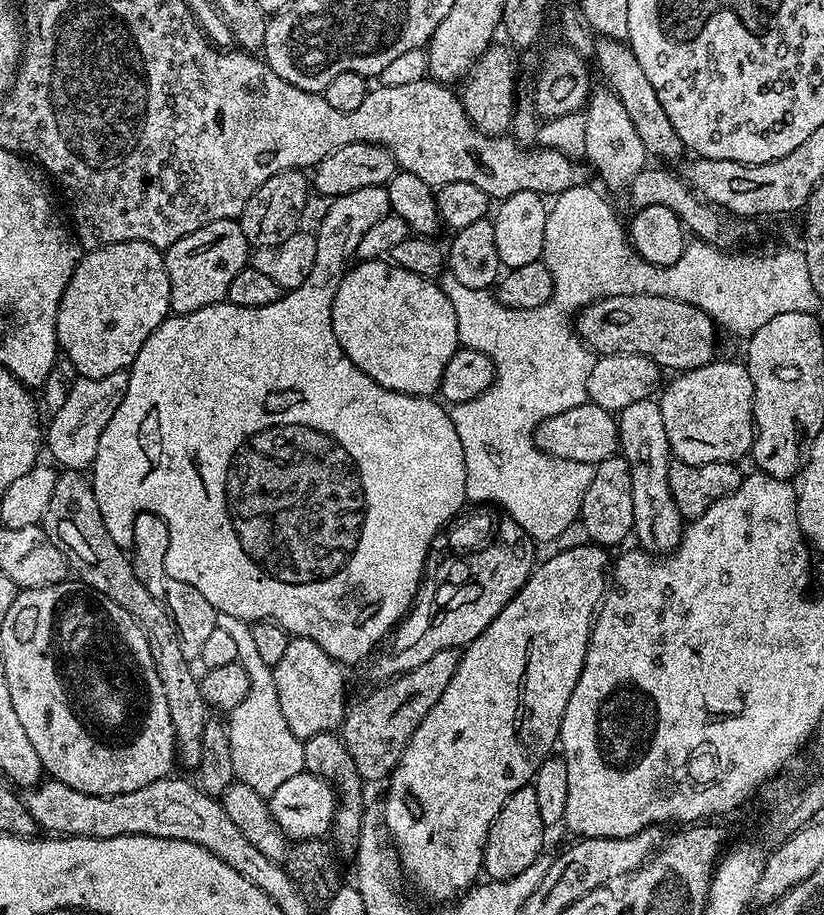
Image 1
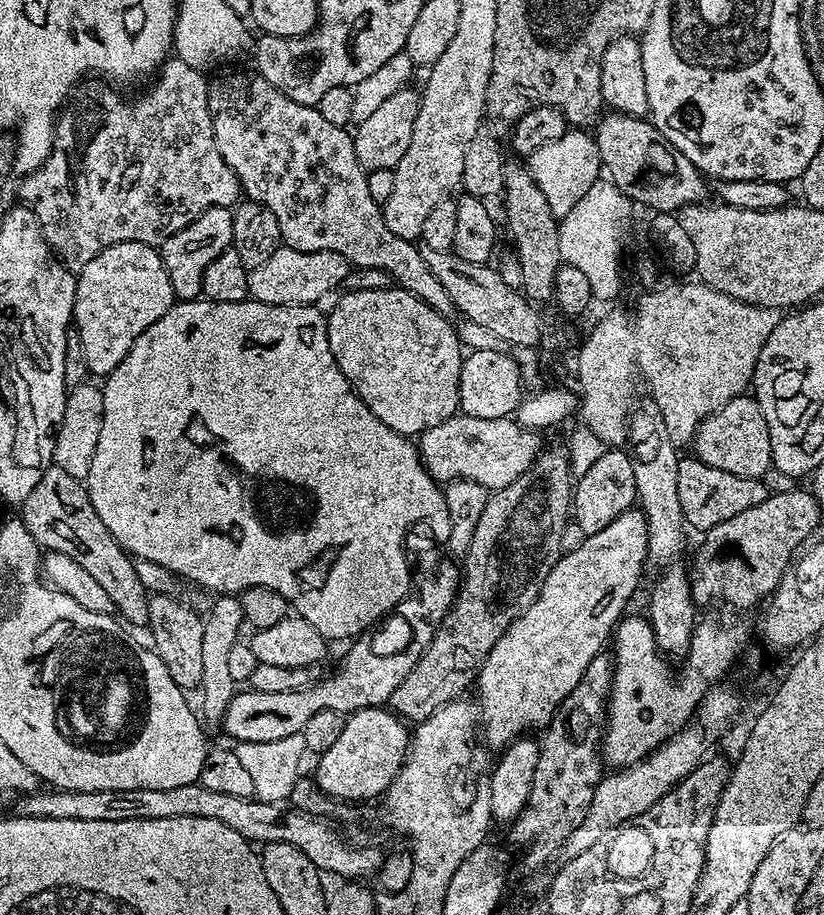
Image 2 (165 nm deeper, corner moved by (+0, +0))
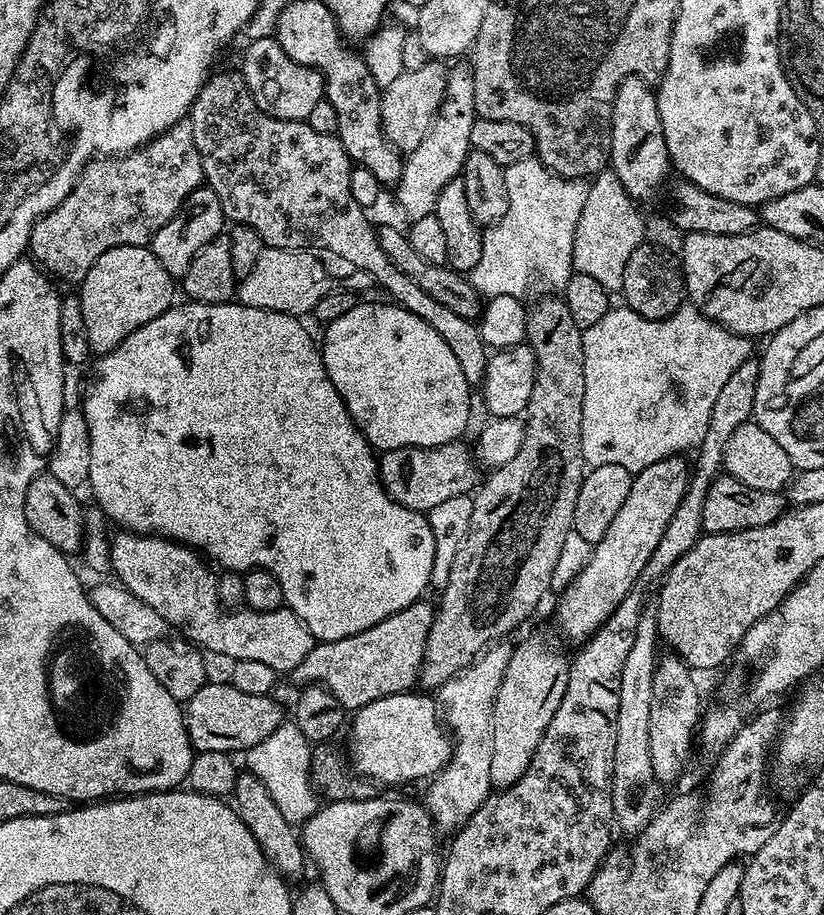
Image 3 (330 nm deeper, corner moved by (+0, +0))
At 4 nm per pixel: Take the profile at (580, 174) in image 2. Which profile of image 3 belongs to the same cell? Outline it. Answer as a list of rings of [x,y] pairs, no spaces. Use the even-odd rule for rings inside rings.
[[[539,158],[509,164],[504,173],[508,195],[506,214],[500,223],[491,225],[483,233],[478,266],[474,266],[470,274],[472,285],[484,298],[502,294],[524,298],[531,288],[541,288],[539,291],[544,294],[559,293],[574,271],[574,234],[578,230],[578,218],[582,218],[582,206],[586,206],[589,181],[567,180],[564,176],[556,176]]]

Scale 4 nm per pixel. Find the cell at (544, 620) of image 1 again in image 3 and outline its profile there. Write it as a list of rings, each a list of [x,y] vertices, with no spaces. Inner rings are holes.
[[[679,455],[670,456],[633,475],[630,494],[626,502],[622,502],[622,510],[614,517],[614,522],[610,522],[610,530],[594,545],[592,556],[581,572],[559,593],[556,616],[561,630],[570,639],[589,640],[622,598],[637,587],[650,554],[654,554],[662,534],[666,534],[670,514],[678,510],[678,502],[682,502],[682,494],[688,488],[690,464],[682,459]]]

